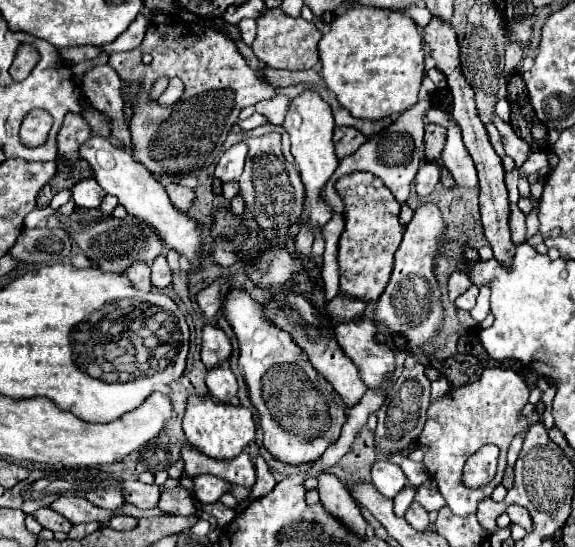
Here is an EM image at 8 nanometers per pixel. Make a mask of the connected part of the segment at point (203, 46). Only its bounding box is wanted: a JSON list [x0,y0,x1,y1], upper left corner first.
[110,22,398,176]

